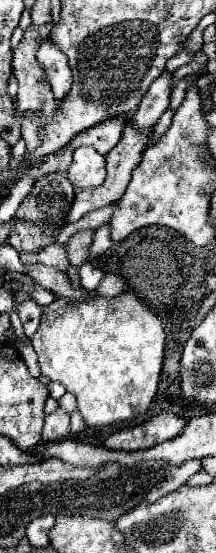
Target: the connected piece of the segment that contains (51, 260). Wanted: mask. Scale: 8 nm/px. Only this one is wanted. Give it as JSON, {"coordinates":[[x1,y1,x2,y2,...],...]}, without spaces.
{"coordinates":[[50,244,38,252,32,252,32,254,26,254,22,252,20,254,20,260,24,264,42,264,44,266,52,266,52,268,58,268,62,272,68,270,68,260,66,260,66,252,64,252,64,246,62,244]]}

